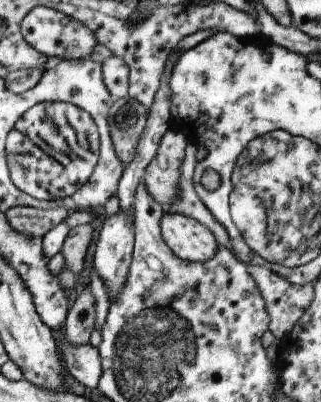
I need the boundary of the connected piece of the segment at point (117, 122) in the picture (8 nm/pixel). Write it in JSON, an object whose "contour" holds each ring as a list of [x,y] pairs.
{"contour":[[[130,96],[111,103],[107,122],[116,157],[127,165],[133,160],[138,138],[147,122],[149,109]]]}

